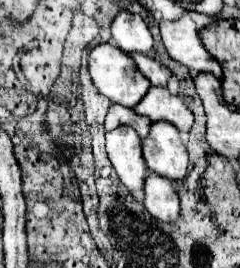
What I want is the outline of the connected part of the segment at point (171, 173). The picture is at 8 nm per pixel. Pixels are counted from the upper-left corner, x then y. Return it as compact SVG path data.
M156 122L142 142L148 168L174 182L184 180L188 172L188 150L182 134L168 122Z

